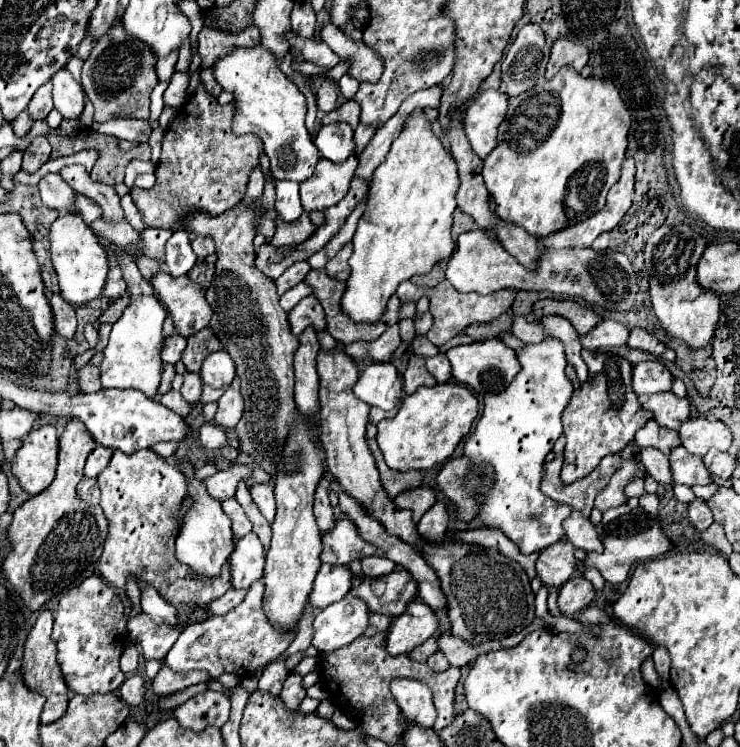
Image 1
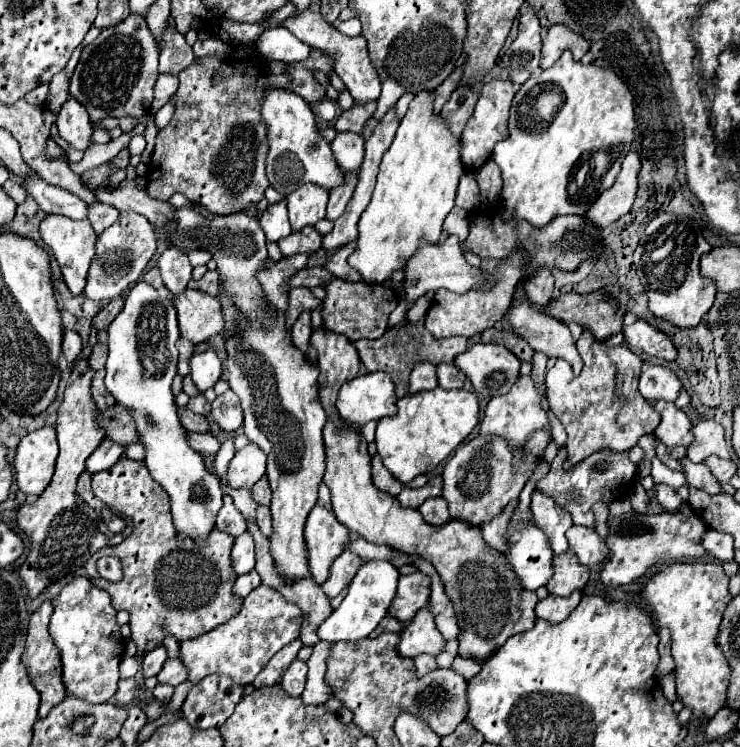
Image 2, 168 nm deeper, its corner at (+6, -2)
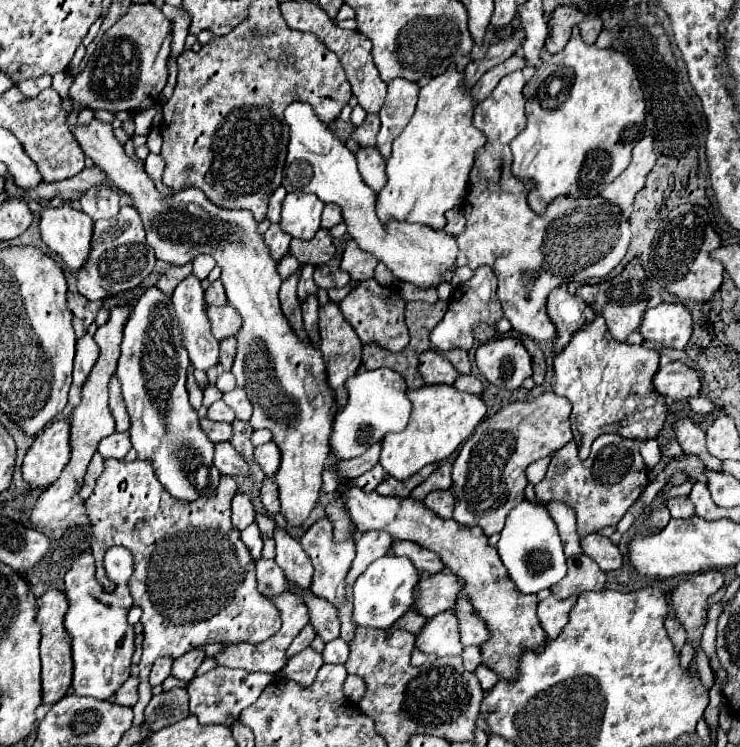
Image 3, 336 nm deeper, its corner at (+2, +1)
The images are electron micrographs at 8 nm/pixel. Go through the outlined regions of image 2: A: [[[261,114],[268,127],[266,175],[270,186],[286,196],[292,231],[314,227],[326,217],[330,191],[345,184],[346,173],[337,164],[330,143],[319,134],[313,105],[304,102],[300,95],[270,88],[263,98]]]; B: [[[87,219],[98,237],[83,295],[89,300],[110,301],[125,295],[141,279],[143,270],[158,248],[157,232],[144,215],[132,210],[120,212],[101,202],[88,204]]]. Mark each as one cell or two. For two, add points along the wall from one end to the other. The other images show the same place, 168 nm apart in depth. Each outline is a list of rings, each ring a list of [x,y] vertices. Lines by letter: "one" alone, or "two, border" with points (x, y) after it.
A: two, border (329, 191), (315, 183), (308, 183), (300, 185), (285, 195)
B: two, border (120, 212), (116, 219), (98, 236)

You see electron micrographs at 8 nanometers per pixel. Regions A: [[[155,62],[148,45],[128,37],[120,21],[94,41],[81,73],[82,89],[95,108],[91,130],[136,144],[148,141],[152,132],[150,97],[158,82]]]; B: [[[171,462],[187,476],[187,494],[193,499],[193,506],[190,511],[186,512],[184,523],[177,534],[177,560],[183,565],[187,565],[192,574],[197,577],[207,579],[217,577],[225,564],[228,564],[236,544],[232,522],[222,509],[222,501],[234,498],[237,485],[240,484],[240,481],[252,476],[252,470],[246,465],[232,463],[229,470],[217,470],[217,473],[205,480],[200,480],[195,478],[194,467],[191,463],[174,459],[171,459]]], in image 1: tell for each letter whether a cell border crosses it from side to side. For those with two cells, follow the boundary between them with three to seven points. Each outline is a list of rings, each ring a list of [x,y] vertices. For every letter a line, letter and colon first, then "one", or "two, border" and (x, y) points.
A: two, border (149, 118), (115, 117), (105, 122), (94, 121)
B: two, border (204, 480), (203, 486), (205, 490), (213, 498), (221, 502)

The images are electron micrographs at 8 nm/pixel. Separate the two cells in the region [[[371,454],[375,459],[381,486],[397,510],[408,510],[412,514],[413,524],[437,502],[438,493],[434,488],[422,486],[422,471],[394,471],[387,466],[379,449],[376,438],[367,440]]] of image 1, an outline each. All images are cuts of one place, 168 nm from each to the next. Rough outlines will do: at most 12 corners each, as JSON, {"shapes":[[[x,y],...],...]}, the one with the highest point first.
{"shapes":[[[376,438],[367,444],[389,500],[422,486],[422,471],[394,471]],[[419,486],[392,500],[397,510],[408,510],[413,524],[437,502],[434,488]]]}

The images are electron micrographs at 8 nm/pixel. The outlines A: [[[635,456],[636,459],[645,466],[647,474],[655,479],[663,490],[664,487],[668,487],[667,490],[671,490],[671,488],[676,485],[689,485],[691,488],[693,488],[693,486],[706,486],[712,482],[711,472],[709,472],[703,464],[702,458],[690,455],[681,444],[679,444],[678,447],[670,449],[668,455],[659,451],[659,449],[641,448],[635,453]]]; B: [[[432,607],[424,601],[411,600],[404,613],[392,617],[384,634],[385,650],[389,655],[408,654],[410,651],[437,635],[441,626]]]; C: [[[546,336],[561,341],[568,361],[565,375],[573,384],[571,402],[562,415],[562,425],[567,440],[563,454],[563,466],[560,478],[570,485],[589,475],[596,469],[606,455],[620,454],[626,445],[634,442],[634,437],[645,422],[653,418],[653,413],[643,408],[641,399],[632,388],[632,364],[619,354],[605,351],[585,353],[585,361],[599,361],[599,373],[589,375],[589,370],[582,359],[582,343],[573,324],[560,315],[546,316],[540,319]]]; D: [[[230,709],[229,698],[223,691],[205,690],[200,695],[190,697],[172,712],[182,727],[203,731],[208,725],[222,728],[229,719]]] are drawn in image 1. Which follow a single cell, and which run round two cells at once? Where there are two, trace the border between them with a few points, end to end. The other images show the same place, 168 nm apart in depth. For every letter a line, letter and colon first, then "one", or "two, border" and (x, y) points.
A: two, border (668, 455), (670, 471), (672, 486)
B: one
C: two, border (568, 364), (572, 366), (575, 376), (581, 382), (587, 379), (588, 374)
D: one

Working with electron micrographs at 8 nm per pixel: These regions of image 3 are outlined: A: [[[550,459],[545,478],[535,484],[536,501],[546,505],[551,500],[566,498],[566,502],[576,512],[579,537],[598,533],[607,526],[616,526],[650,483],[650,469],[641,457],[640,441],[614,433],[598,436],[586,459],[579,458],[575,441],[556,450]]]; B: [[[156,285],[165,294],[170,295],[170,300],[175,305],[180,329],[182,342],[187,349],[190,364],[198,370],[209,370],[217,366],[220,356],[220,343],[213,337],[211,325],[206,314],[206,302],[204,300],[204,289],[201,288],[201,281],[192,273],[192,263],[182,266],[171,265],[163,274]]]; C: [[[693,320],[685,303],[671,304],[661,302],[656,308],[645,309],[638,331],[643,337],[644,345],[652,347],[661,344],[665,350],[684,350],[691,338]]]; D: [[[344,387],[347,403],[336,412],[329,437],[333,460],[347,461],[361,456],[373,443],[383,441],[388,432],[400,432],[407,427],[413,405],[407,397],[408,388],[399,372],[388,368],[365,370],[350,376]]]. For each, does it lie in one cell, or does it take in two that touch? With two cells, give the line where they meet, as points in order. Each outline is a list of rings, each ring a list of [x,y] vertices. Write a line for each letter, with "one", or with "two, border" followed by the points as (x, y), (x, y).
A: one
B: two, border (191, 273), (175, 286), (171, 295)
C: one
D: one

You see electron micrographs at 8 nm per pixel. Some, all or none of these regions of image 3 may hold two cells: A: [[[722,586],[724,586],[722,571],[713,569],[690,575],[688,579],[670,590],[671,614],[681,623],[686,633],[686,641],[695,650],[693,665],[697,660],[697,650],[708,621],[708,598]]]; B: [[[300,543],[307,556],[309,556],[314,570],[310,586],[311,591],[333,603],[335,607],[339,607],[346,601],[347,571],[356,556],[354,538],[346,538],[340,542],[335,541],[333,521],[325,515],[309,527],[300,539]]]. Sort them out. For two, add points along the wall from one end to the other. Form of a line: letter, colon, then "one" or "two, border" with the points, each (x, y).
A: one
B: one

